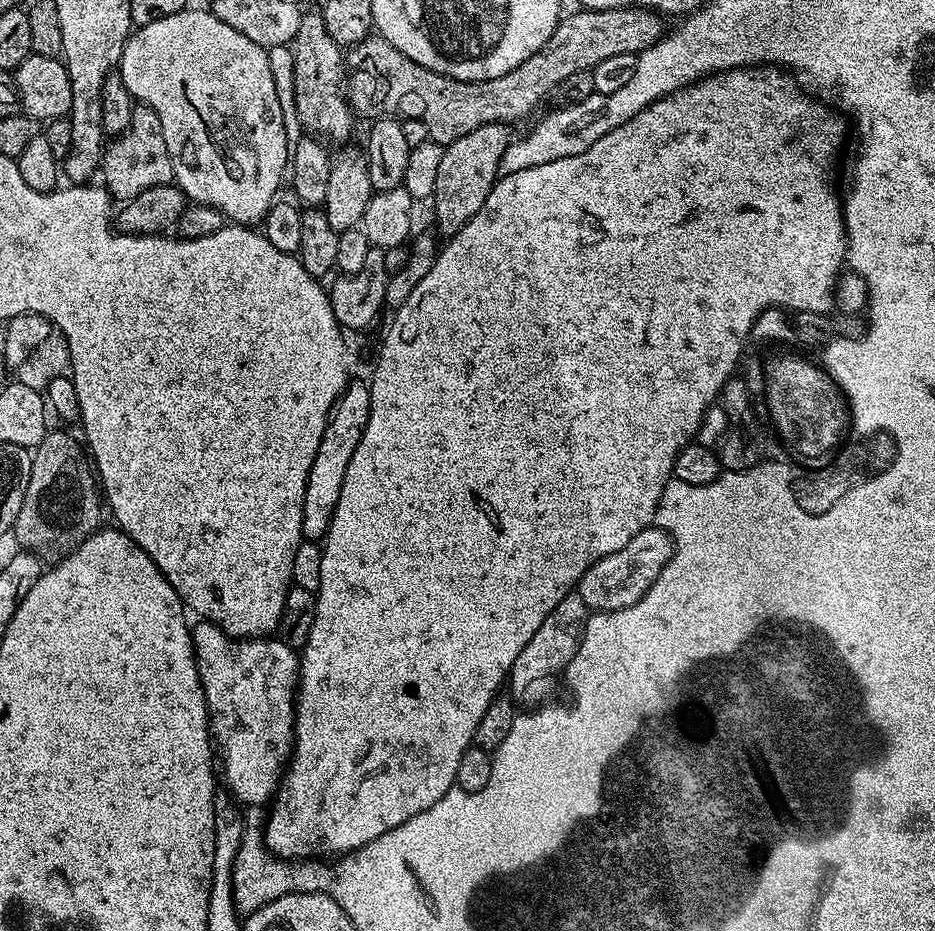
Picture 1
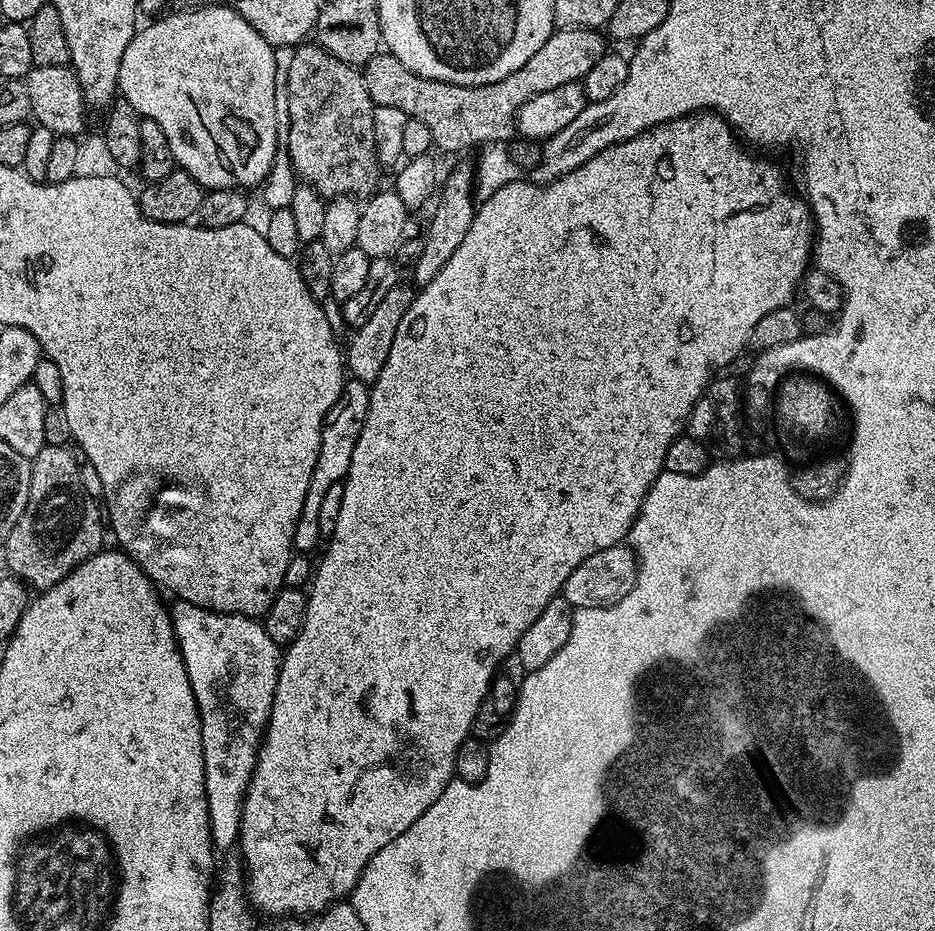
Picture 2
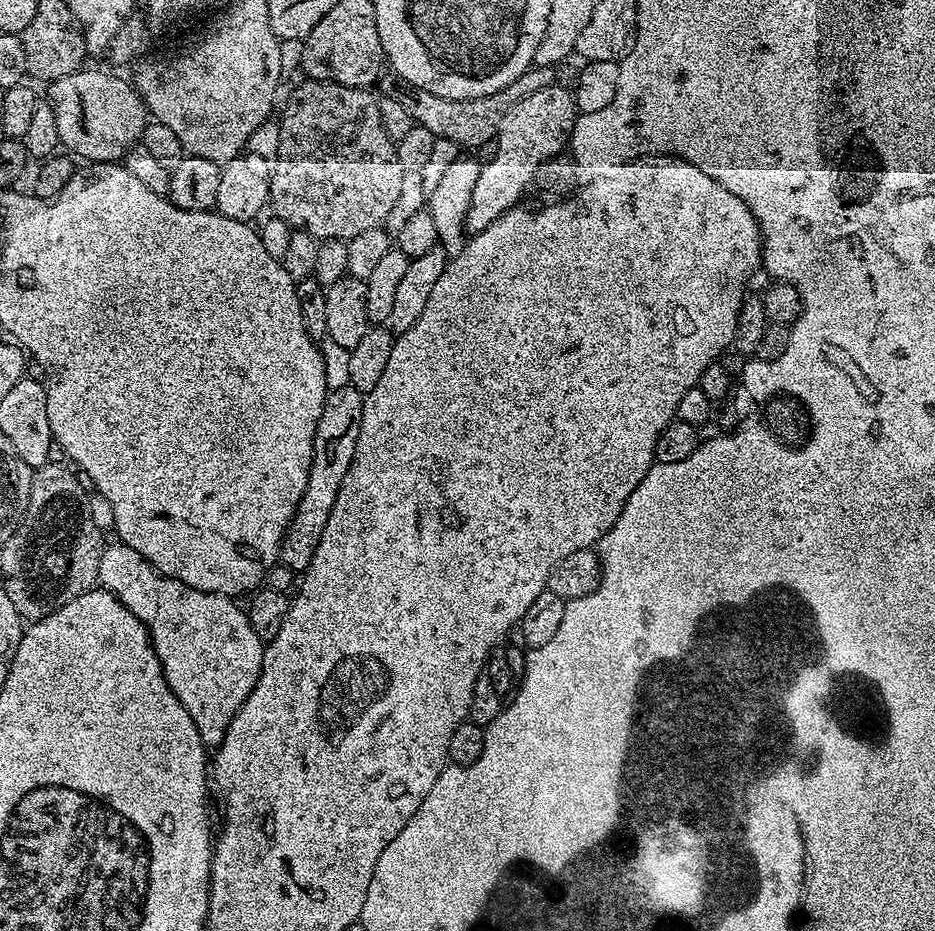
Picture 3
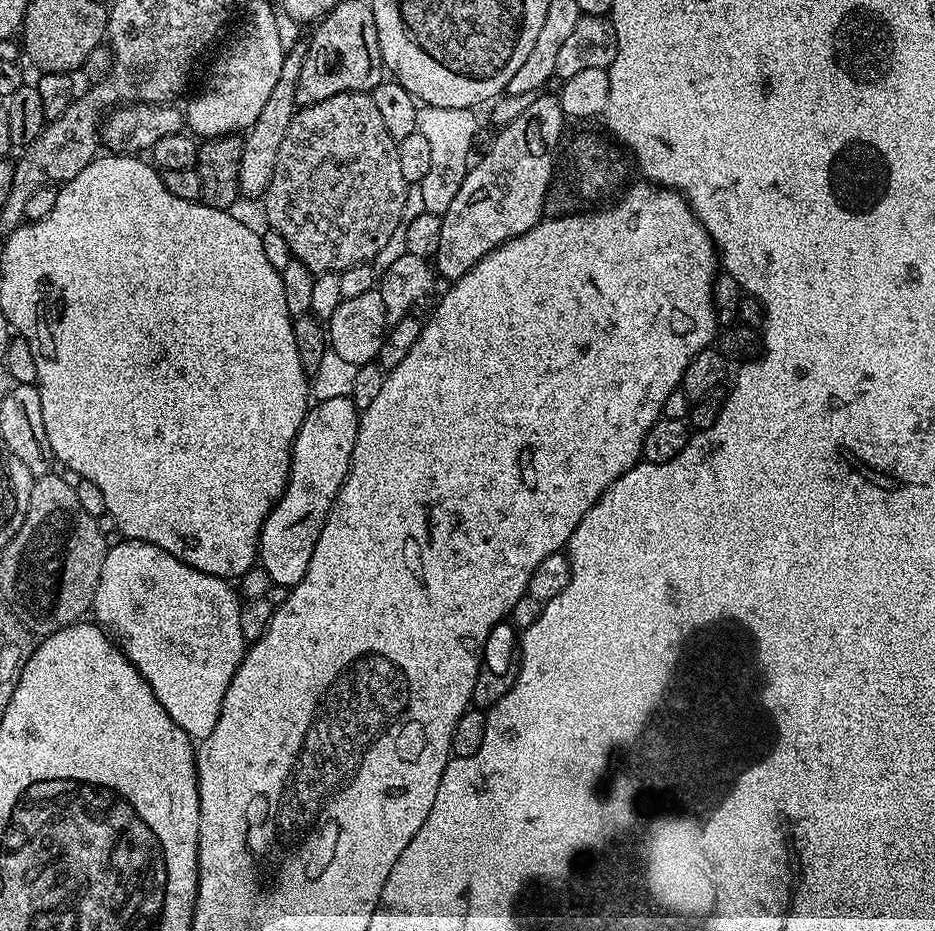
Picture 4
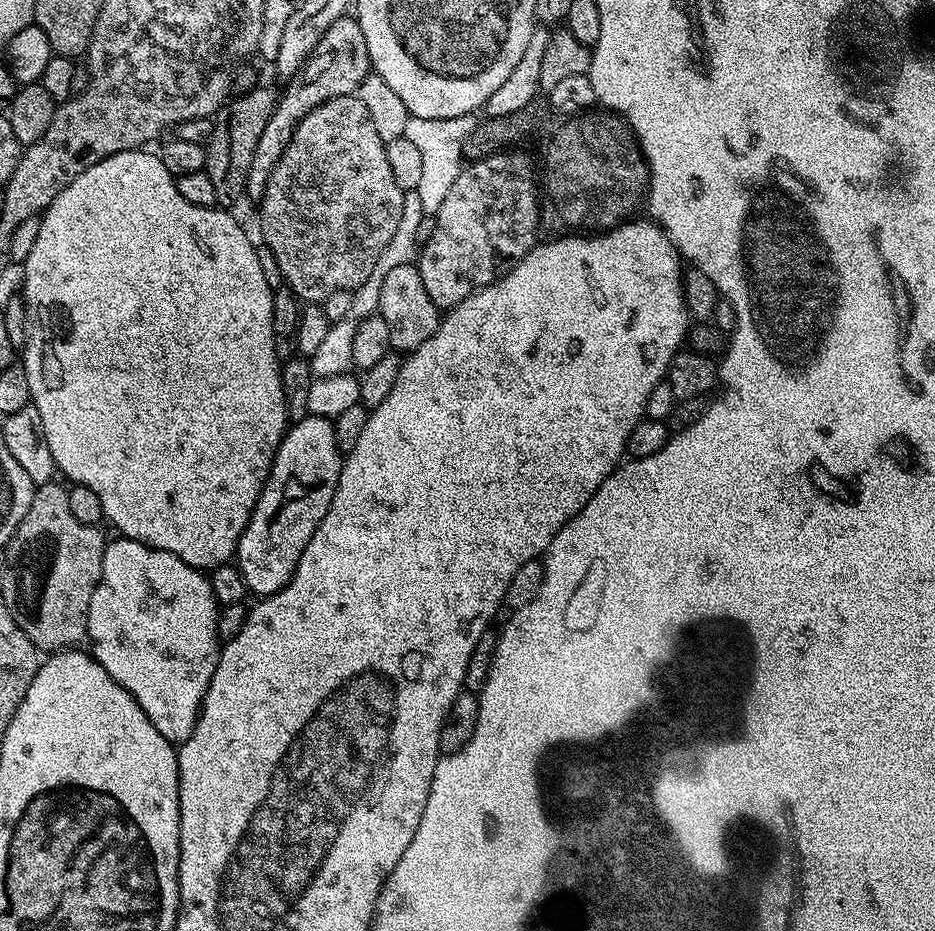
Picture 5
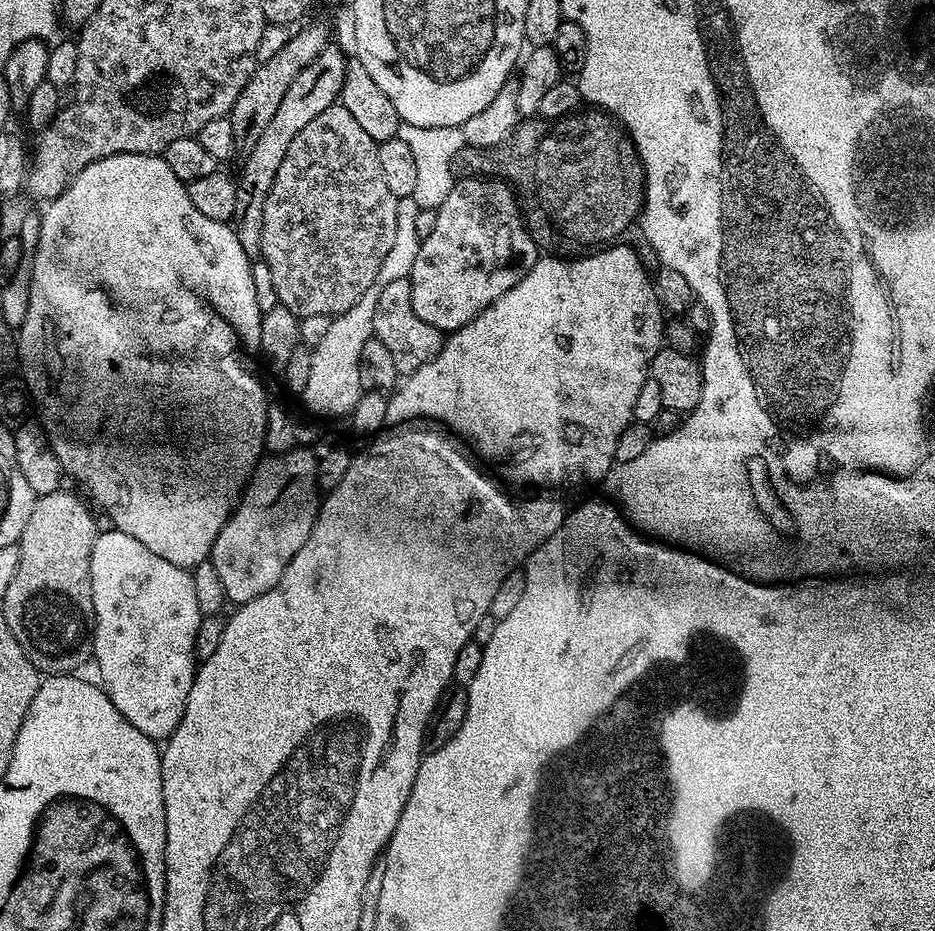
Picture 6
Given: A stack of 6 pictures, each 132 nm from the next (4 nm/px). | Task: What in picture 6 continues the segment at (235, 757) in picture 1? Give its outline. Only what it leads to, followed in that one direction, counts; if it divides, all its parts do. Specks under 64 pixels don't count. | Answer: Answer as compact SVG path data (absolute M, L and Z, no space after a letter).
M115 530L101 531L94 542L94 548L90 550L90 590L92 591L92 601L94 602L94 614L96 615L94 627L92 629L92 656L96 668L100 671L99 683L104 689L104 693L114 702L118 714L130 722L137 730L142 730L151 740L163 742L174 734L178 722L182 722L182 714L186 710L186 698L190 698L190 686L196 677L198 667L198 657L196 655L196 638L198 636L198 626L201 622L201 614L198 610L198 597L194 594L194 582L191 571L182 566L174 566L174 562L166 562L166 558L158 558L158 554L146 550L142 542L135 538L130 538L130 534L122 534Z

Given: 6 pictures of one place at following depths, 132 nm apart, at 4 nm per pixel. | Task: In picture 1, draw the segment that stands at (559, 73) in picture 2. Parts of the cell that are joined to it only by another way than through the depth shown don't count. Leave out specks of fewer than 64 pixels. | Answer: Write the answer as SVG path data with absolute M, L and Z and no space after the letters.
M647 6L635 8L611 8L610 10L579 10L573 16L565 15L557 24L554 34L526 62L514 66L506 74L489 80L456 80L452 76L443 76L440 72L430 70L426 66L418 66L402 50L390 46L383 36L369 34L364 39L351 45L346 52L346 99L348 107L357 117L367 118L418 118L426 122L429 141L443 146L461 138L488 123L511 122L522 116L528 116L540 104L543 96L548 96L559 89L561 82L570 78L570 74L579 72L591 72L598 66L598 62L606 62L606 58L614 58L614 54L626 54L644 52L650 46L654 46L665 35L661 13L653 11Z

